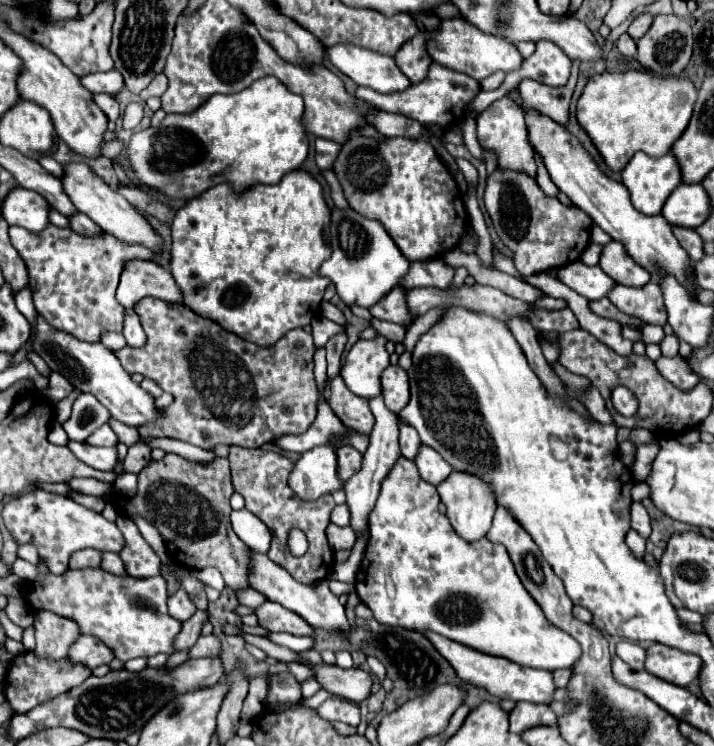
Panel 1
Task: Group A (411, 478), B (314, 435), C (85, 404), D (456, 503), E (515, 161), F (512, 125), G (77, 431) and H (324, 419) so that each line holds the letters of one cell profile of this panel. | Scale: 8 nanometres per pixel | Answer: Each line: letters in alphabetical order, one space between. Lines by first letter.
A
B H
C G
D
E F

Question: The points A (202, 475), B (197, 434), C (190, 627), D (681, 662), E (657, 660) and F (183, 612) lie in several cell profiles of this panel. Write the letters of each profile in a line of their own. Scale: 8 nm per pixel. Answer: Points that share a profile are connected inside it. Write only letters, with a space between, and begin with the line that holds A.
A
B
C
D E
F

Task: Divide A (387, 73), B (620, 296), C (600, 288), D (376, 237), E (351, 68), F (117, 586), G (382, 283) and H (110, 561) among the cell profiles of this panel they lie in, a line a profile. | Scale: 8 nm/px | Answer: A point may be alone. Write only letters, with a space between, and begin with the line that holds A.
A E
B
C
D G
F
H

